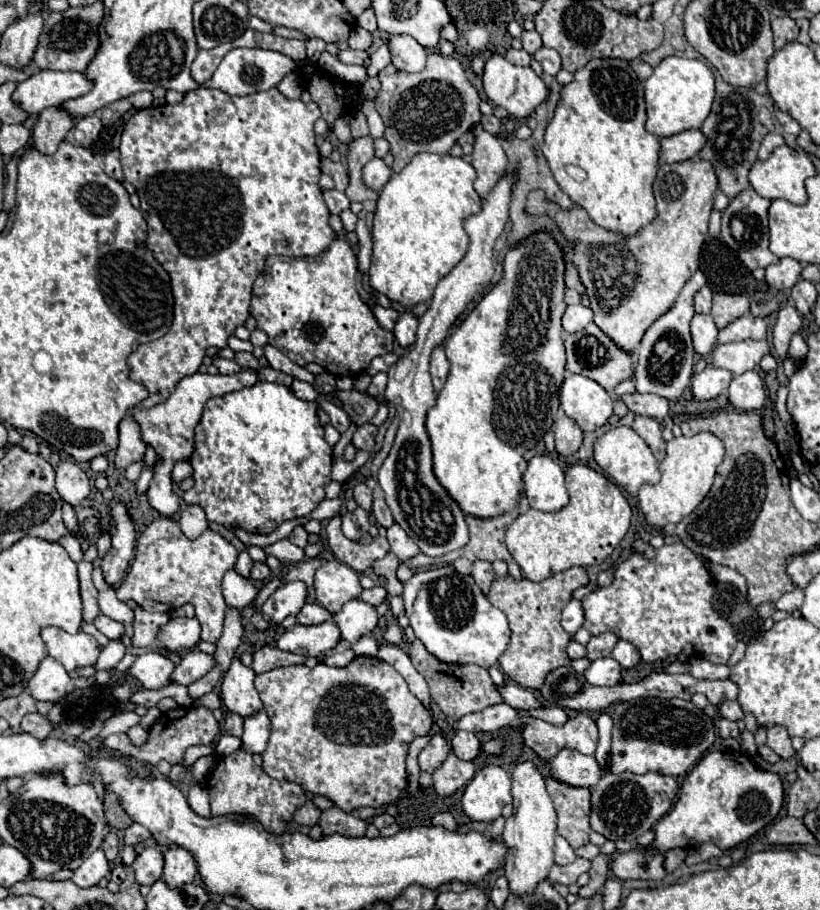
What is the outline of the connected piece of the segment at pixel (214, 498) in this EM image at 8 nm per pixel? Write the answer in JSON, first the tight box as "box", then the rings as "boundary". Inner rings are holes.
{"box":[184,381,332,535],"boundary":[[[266,381],[208,399],[202,419],[196,425],[194,451],[190,455],[196,485],[184,493],[184,501],[188,505],[200,505],[208,521],[216,521],[224,527],[236,523],[250,533],[258,531],[264,535],[288,519],[310,515],[324,499],[324,487],[330,483],[332,469],[332,447],[324,439],[318,411],[318,403],[302,401],[282,383]]]}

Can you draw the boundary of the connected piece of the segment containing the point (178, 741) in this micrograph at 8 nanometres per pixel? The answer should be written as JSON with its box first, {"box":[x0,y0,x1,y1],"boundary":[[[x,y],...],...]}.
{"box":[104,707,220,765],"boundary":[[[176,707],[176,709],[168,711],[168,715],[162,713],[160,719],[148,729],[148,739],[144,745],[136,747],[128,739],[126,733],[106,737],[104,745],[114,753],[120,753],[124,757],[134,757],[134,759],[146,761],[150,765],[158,765],[158,761],[162,761],[162,759],[166,759],[170,765],[178,765],[178,763],[182,763],[188,747],[212,745],[218,735],[220,735],[220,725],[208,707]]]}

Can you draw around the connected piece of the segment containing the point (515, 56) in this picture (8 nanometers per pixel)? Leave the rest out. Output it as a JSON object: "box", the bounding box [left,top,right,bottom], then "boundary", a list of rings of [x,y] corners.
{"box":[504,47,532,65],"boundary":[[[512,47],[506,49],[504,57],[514,65],[530,65],[530,61],[532,61],[532,55],[528,55],[524,49],[512,49]]]}

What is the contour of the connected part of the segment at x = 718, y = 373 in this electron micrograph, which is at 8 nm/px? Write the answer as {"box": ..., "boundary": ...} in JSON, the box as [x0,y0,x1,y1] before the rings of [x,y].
{"box":[692,365,732,399],"boundary":[[[708,365],[702,373],[694,375],[692,377],[692,393],[696,399],[714,399],[718,397],[726,387],[728,383],[732,381],[732,373],[730,371],[724,371],[724,369],[718,369],[718,367],[712,367]]]}

